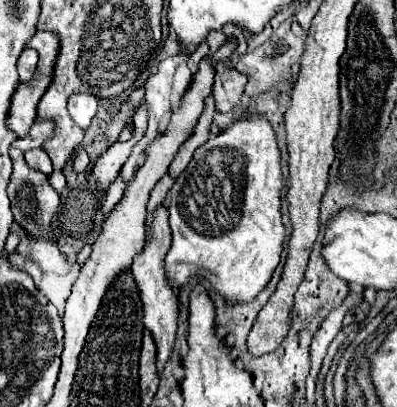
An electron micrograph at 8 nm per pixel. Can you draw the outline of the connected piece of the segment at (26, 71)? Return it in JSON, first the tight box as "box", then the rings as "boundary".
{"box":[18,47,38,83],"boundary":[[[26,47],[18,59],[18,75],[20,75],[20,83],[26,83],[28,79],[32,79],[34,71],[36,71],[36,63],[38,63],[38,53],[30,47]]]}

